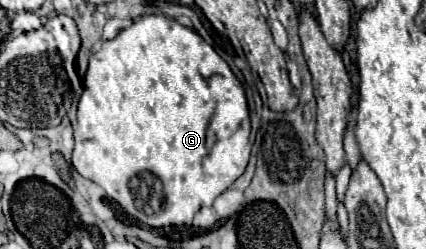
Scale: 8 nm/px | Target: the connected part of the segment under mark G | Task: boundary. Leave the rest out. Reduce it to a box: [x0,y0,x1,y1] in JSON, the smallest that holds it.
[71,16,251,228]

